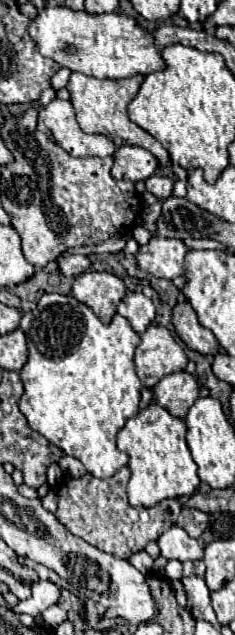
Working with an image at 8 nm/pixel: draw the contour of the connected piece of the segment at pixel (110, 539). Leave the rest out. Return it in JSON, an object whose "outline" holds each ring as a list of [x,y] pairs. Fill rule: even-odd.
{"outline":[[[121,467],[109,479],[97,479],[93,475],[85,475],[83,479],[65,477],[59,485],[59,507],[55,511],[57,519],[73,535],[121,559],[127,559],[131,553],[145,549],[147,541],[157,539],[177,521],[181,505],[175,499],[165,499],[157,503],[157,507],[131,507],[127,501],[129,477],[129,467]]]}

